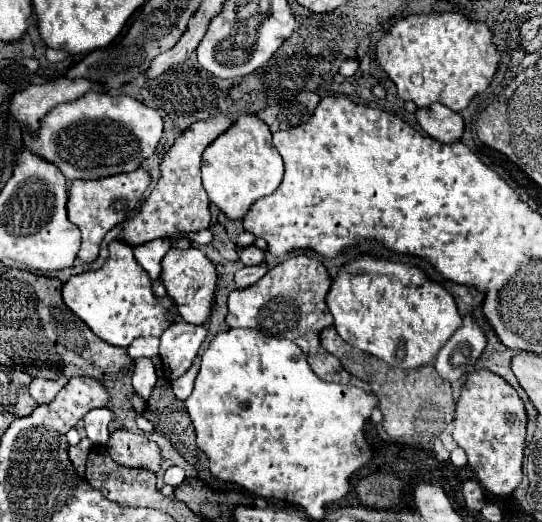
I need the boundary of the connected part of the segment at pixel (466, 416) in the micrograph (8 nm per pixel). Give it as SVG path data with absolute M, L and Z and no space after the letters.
M474 370L460 394L454 416L454 440L466 452L478 482L494 496L512 494L522 482L522 458L526 442L526 408L518 392L490 370Z

